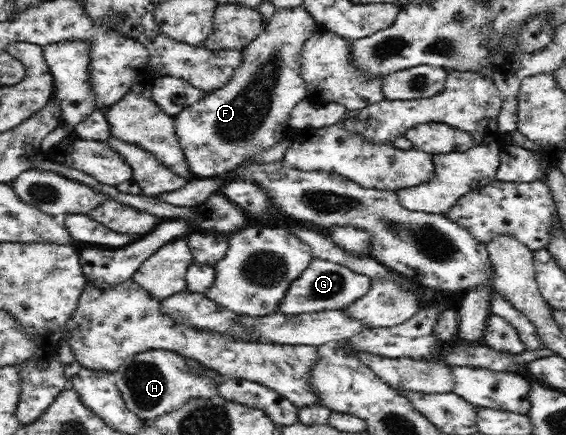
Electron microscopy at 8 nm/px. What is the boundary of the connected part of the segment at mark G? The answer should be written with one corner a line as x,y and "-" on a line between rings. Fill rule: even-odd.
313,258
304,274
297,281
292,282
289,294
282,303
281,310
286,314
312,313
321,310
339,310
345,306
357,302
370,293
373,280
342,266
322,258

